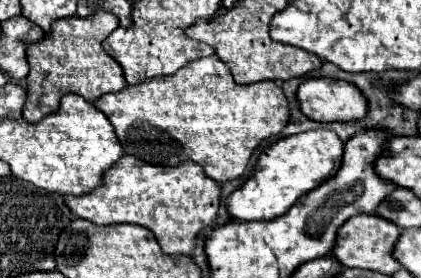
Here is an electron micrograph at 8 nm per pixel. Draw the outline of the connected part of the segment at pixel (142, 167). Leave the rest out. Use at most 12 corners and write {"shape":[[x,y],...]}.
{"shape":[[122,155],[100,187],[66,195],[96,225],[136,223],[190,255],[220,185],[200,165]]}

